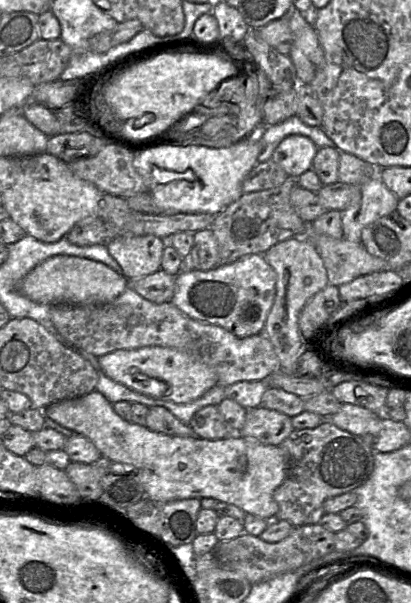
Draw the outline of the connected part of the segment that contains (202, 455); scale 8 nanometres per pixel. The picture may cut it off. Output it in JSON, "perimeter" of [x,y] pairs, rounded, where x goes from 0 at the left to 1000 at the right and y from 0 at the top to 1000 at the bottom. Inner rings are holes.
{"perimeter":[[[234,647],[129,668],[107,677],[105,685],[144,705],[217,728],[248,758],[324,773],[353,823],[370,829],[521,826],[567,836],[601,852],[647,862],[674,859],[676,836],[664,819],[701,779],[701,755],[679,738],[642,738],[582,720],[504,730],[375,716],[355,706],[297,695],[253,655]]]}

